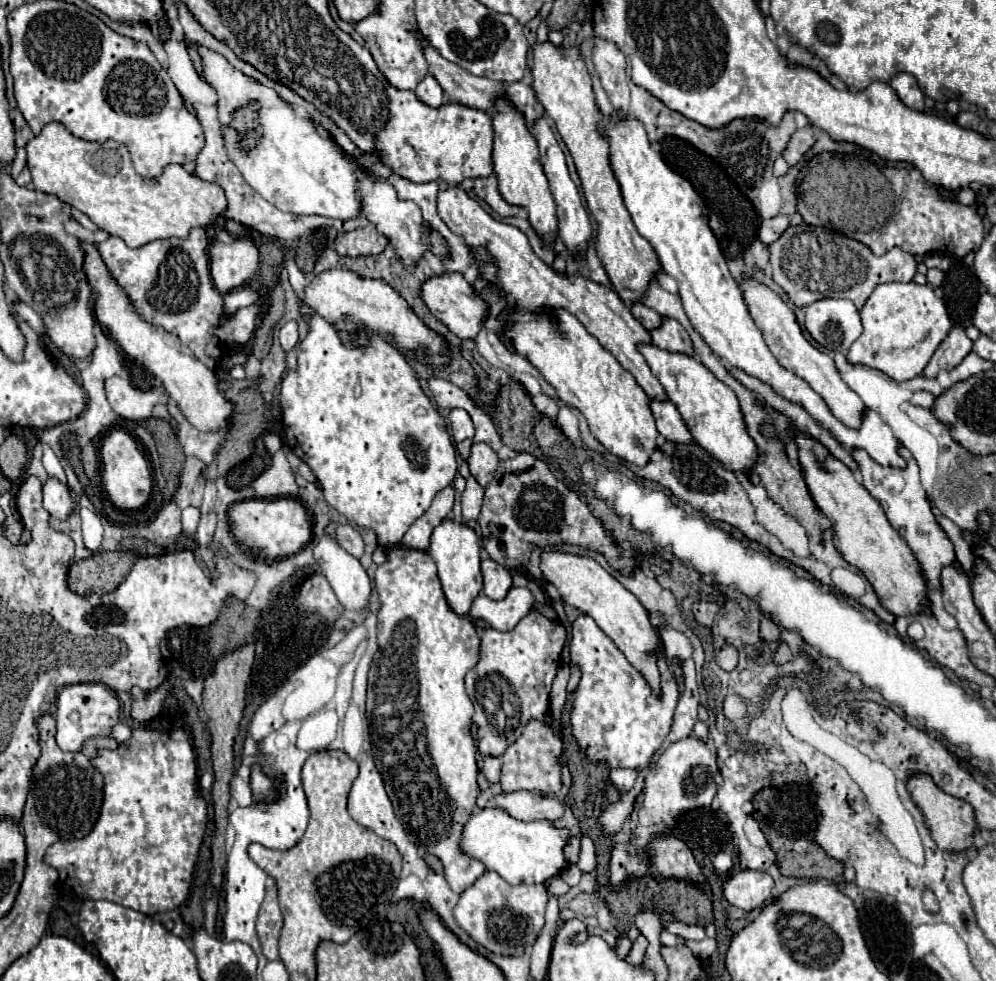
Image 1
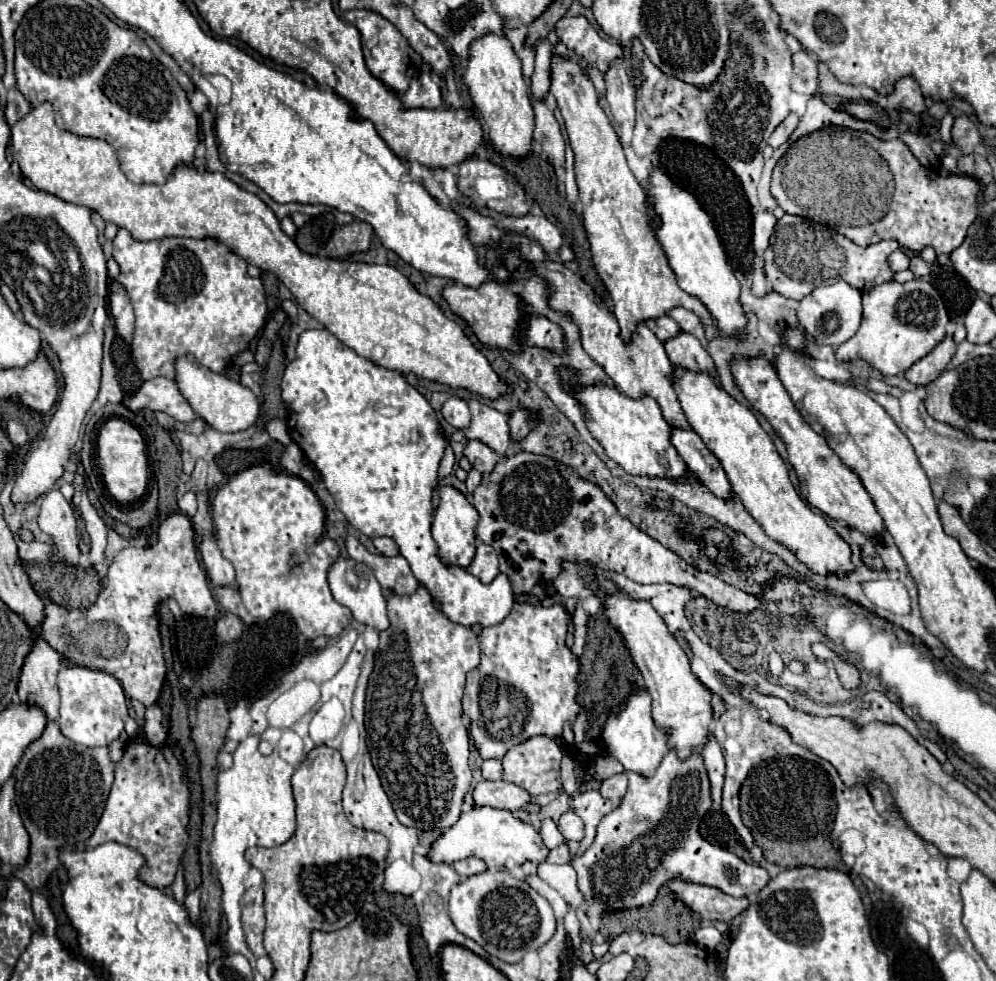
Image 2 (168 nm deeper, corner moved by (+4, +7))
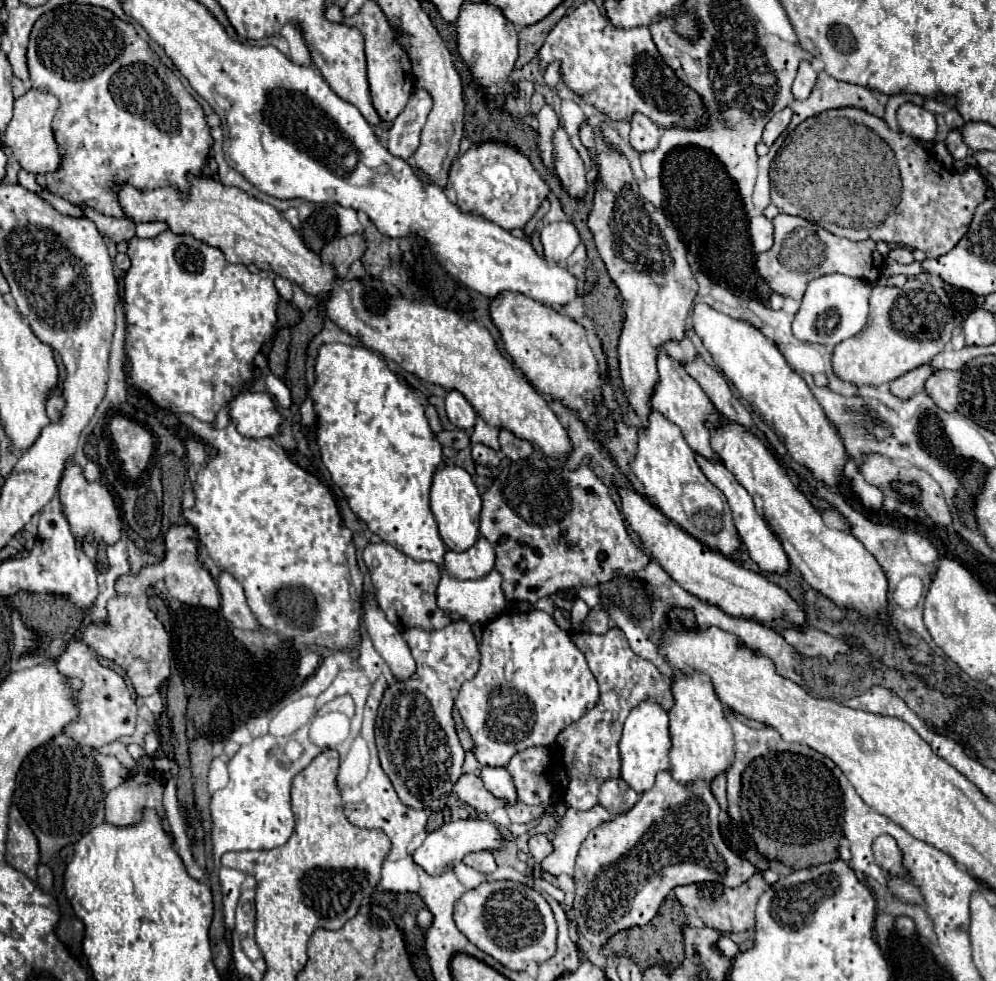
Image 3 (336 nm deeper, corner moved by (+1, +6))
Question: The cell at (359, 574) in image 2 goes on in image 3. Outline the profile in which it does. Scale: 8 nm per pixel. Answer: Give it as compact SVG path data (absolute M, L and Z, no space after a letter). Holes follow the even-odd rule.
M367 591L363 595L363 611L365 611L365 629L375 649L387 661L393 677L397 679L411 677L415 671L415 661L411 657L407 643L401 637L401 631L387 619L385 611L377 603L377 597L369 595Z

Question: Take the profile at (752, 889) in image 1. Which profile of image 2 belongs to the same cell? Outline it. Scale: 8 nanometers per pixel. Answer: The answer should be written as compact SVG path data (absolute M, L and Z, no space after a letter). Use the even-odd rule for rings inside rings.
M670 750L656 768L652 778L644 778L634 772L626 772L626 776L628 776L628 792L622 798L620 806L612 810L608 816L604 816L604 820L600 820L592 846L580 858L574 860L574 868L578 872L578 888L588 902L586 906L588 918L600 920L604 914L610 912L652 906L660 886L674 878L684 882L714 886L736 898L754 896L768 884L770 876L762 866L746 864L736 854L720 846L714 846L706 838L702 838L700 822L704 814L712 808L712 800L710 800L708 774L698 752L692 752L692 756L686 762L680 762L676 752Z

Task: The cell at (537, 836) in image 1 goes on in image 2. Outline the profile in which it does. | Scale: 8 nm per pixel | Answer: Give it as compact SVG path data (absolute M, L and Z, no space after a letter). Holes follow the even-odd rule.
M482 806L472 808L470 812L462 812L460 820L432 842L430 852L426 856L434 864L452 864L468 856L478 856L484 858L490 868L502 868L508 862L514 862L518 866L526 860L542 862L548 856L548 848L544 846L538 830L534 830L532 824L522 822L508 810Z

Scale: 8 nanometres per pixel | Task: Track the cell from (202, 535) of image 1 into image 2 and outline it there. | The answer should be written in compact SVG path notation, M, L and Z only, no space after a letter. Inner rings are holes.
M204 538L200 542L200 554L202 554L202 562L206 566L208 578L214 586L230 586L230 588L238 590L238 584L234 578L234 566L222 556L214 538Z

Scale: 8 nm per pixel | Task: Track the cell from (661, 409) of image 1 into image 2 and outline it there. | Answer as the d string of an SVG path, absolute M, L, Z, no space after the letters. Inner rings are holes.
M672 430L672 444L678 450L678 454L684 458L688 468L696 474L696 478L710 488L714 496L720 496L722 500L728 500L732 496L730 480L718 462L718 458L706 448L702 438L694 430Z

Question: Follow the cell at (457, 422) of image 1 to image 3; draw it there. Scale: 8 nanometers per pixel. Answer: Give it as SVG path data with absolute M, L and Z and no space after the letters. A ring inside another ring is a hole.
M449 391L449 395L445 397L445 409L447 409L449 421L455 427L459 427L459 429L471 429L475 425L477 413L471 407L471 403L459 391Z

